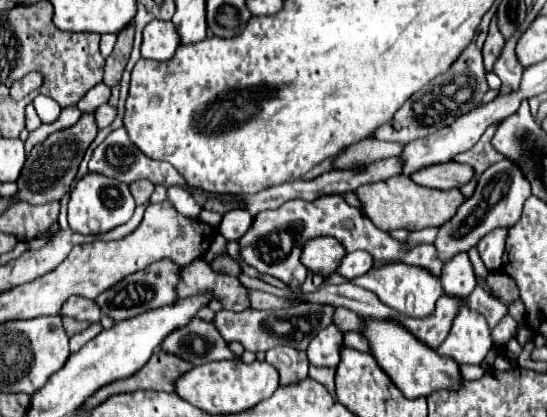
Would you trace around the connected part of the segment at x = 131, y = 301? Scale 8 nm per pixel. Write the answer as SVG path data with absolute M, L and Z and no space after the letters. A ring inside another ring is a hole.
M157 261L133 275L125 277L123 281L117 283L117 287L113 285L113 289L107 289L105 293L101 293L95 299L95 303L99 305L101 313L111 317L113 321L129 319L139 313L157 309L161 305L171 305L173 301L177 301L177 293L175 293L177 281L179 281L179 265L175 265L173 261Z

